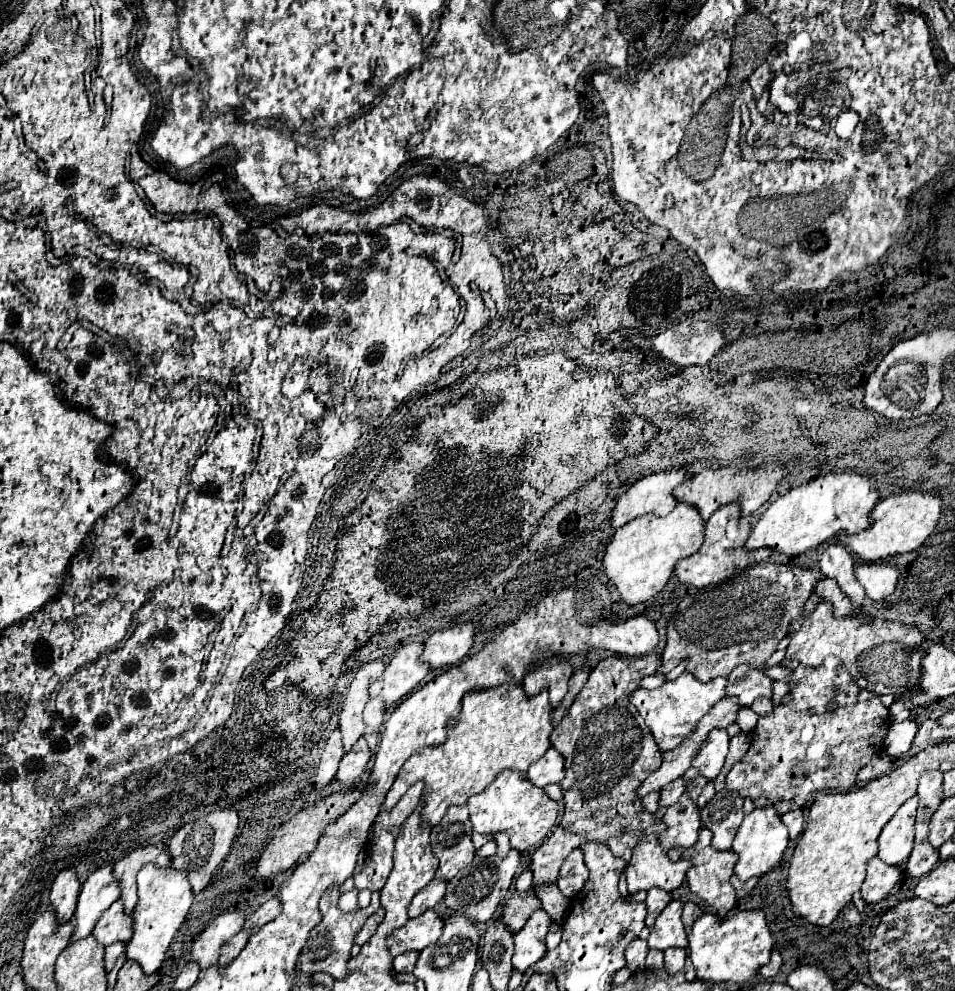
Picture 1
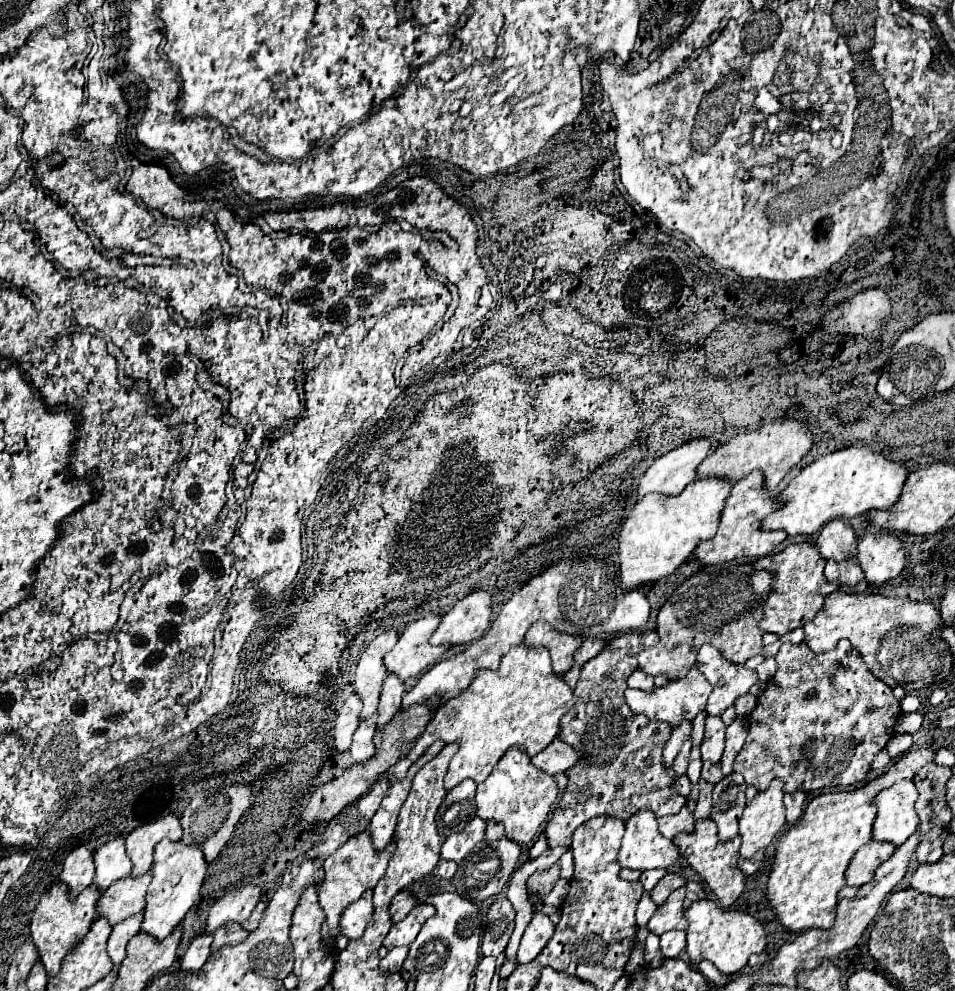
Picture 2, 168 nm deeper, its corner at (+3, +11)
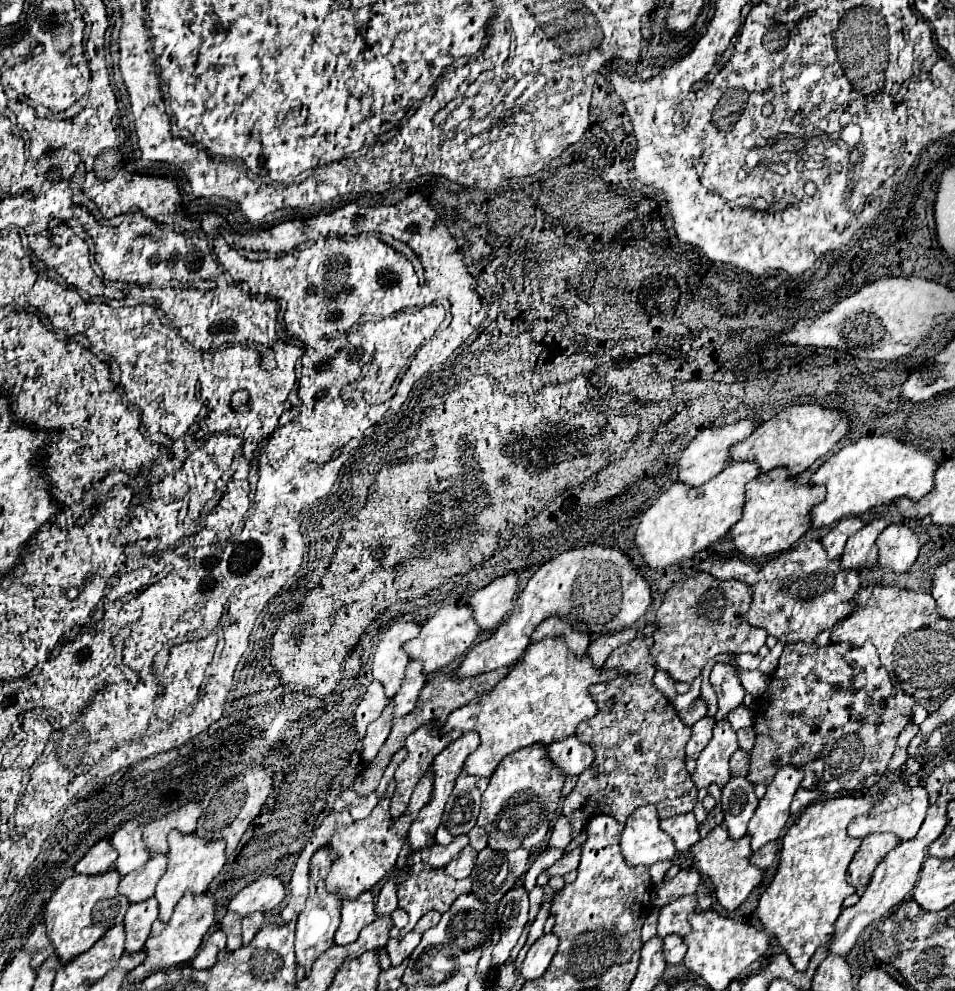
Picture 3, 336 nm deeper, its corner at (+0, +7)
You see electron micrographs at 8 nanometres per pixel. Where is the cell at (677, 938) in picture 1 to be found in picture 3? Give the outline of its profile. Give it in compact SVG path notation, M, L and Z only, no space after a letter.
M682 896L682 900L676 900L674 904L668 904L660 910L660 920L658 920L658 936L664 938L668 934L676 936L686 936L690 932L688 924L688 914L692 914L698 906L696 896Z

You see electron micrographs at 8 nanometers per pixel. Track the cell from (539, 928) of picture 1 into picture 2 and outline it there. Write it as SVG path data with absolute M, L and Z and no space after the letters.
M535 912L521 938L521 944L517 950L517 962L519 964L531 962L543 950L543 946L553 936L553 932L555 932L555 926L549 920L549 916L543 912Z

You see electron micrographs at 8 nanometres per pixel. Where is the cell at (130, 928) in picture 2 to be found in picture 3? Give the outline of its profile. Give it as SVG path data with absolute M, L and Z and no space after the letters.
M154 896L142 904L132 904L126 912L126 952L138 952L144 948L144 942L150 934L152 922L158 918L158 902Z

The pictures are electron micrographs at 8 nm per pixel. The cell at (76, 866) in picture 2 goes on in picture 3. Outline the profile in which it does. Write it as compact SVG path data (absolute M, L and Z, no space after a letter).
M108 838L94 844L86 856L76 864L78 874L102 874L106 868L114 866L114 860L118 858L118 852L114 852L114 846Z

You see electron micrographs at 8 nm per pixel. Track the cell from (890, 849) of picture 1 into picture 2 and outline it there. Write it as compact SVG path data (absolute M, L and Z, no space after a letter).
M901 780L875 796L877 818L873 824L873 840L903 844L919 826L915 812L917 788L911 780Z

